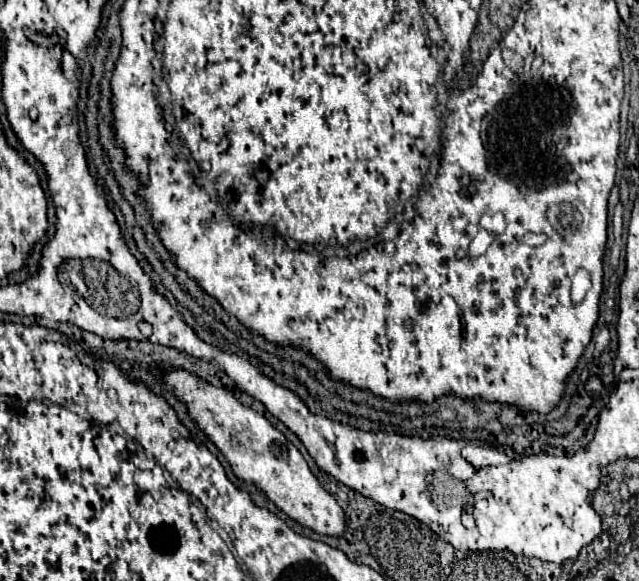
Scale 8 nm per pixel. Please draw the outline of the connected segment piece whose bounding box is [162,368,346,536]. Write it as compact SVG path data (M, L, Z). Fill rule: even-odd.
M184 368L170 370L166 376L162 376L162 380L174 388L180 400L186 402L194 422L198 422L206 436L228 458L234 474L240 480L256 484L266 492L268 500L272 500L286 516L300 522L302 526L308 526L318 534L344 536L346 518L342 508L338 506L334 496L318 484L300 450L292 442L288 442L288 438L280 430L276 430L264 416L256 414L248 406L242 406L230 390L212 386L210 382L192 376Z

